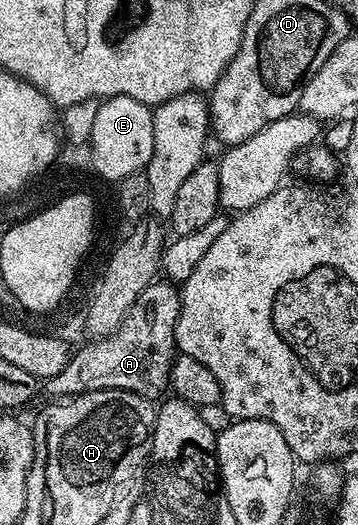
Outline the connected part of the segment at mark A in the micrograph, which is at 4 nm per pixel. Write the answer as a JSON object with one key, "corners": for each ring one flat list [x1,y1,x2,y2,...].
{"corners":[[155,280,148,288,144,288,144,292,140,292,136,304,132,304,128,316,116,333,91,341,91,346,84,347,79,354,78,351,71,353,68,364,64,364,56,376,45,379,44,386,58,394,54,396,127,390,142,398,161,399,170,384,170,369,176,354,174,333,182,303,179,287,162,281]]}

